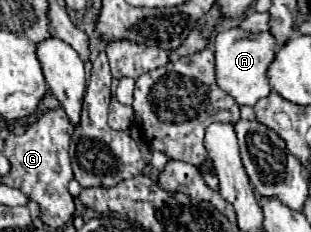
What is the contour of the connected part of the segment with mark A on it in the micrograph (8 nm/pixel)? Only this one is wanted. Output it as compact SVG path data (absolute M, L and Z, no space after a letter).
M228 28L214 38L216 82L236 100L238 106L254 106L260 98L266 98L272 92L268 82L268 68L276 56L274 48L274 38L268 32L260 32L258 36L254 36L242 32L240 28Z

